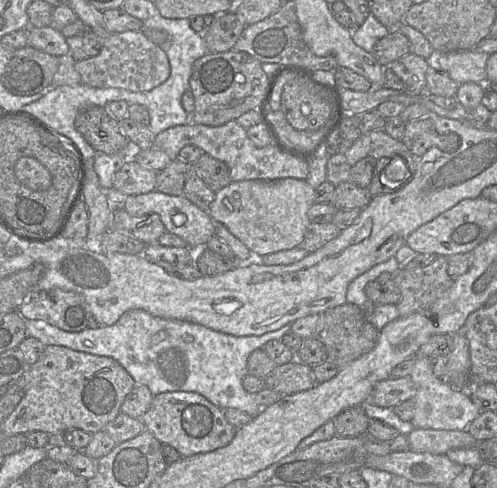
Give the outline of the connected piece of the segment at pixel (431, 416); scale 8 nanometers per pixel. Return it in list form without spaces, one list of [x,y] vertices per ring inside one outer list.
[[[416,358],[409,377],[416,386],[416,395],[412,399],[414,416],[411,420],[415,428],[464,431],[481,413],[471,401],[468,391],[455,390],[434,376],[428,358]]]

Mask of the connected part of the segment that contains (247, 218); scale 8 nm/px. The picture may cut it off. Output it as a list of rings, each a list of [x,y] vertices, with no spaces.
[[[282,178],[276,180],[244,180],[231,182],[215,193],[208,213],[215,223],[223,224],[238,238],[254,257],[300,247],[309,225],[308,211],[314,200],[314,191],[306,180]]]

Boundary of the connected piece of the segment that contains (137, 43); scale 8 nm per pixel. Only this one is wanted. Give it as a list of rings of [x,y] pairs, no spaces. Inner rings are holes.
[[[143,31],[112,34],[103,39],[103,47],[96,56],[73,64],[82,83],[97,88],[149,91],[164,83],[170,75],[170,64],[166,53],[148,39]]]

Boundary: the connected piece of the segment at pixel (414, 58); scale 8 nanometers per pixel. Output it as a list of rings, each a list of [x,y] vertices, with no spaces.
[[[408,53],[386,67],[403,81],[407,91],[422,94],[426,91],[426,74],[430,61],[414,53]]]

